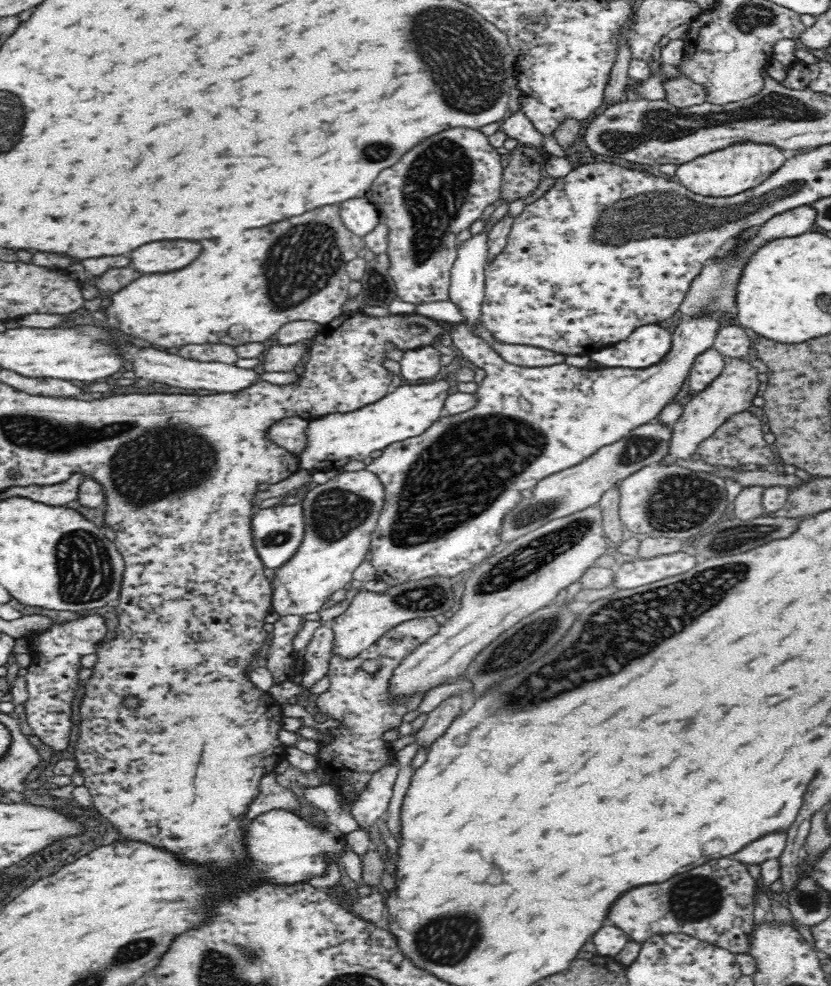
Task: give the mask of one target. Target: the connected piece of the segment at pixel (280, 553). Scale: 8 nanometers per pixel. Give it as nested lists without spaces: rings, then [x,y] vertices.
[[[276,504],[254,514],[255,547],[266,568],[279,569],[298,552],[305,537],[306,521],[301,504]]]

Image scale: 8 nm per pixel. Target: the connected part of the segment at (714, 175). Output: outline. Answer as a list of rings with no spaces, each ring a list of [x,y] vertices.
[[[740,144],[738,147],[700,156],[691,162],[678,166],[676,179],[680,180],[688,190],[713,199],[727,199],[739,195],[762,184],[772,173],[784,165],[789,154],[778,151],[774,147],[765,147],[762,144]]]

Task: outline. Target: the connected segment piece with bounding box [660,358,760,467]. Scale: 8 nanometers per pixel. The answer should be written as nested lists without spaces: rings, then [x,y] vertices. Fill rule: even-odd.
[[[727,358],[726,361],[727,364],[722,374],[714,379],[708,388],[705,388],[702,392],[696,393],[696,396],[691,398],[686,406],[683,407],[682,416],[676,421],[676,424],[670,427],[672,438],[668,440],[668,452],[666,452],[664,458],[660,460],[660,466],[670,467],[676,465],[676,460],[686,460],[686,458],[690,458],[694,452],[698,452],[700,443],[703,443],[716,433],[731,416],[746,412],[748,408],[753,406],[752,398],[756,398],[756,396],[760,395],[758,392],[760,380],[756,377],[758,372],[748,363],[748,360]]]

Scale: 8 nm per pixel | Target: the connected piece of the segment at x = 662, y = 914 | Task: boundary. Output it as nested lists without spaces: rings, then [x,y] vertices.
[[[731,856],[722,857],[720,860],[708,860],[706,864],[694,868],[692,872],[674,876],[664,884],[634,888],[632,892],[628,892],[628,896],[622,896],[616,908],[612,908],[612,916],[608,916],[608,920],[612,920],[636,942],[644,942],[650,936],[664,934],[664,932],[682,932],[699,937],[700,940],[711,941],[712,944],[720,945],[735,954],[746,954],[748,953],[748,932],[754,925],[754,889],[754,878],[747,865]]]

